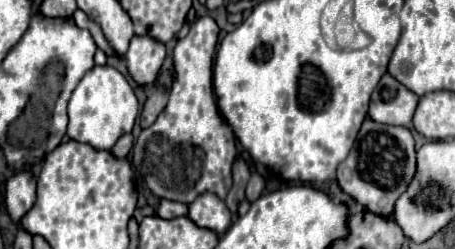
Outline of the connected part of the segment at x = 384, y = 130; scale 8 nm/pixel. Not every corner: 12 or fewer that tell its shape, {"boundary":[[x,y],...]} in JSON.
{"boundary":[[365,118],[337,182],[391,218],[415,176],[405,126]]}

